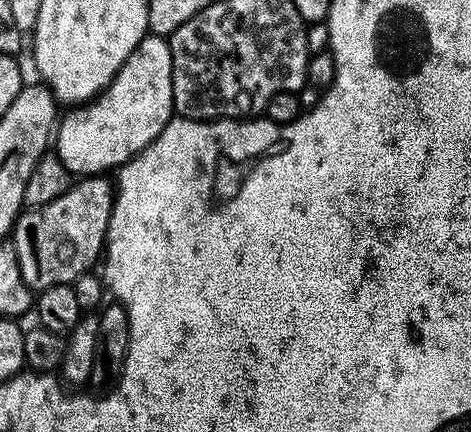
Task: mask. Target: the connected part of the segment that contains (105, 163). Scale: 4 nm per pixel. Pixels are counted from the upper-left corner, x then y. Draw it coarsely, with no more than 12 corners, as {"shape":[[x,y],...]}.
{"shape":[[149,34],[54,152],[77,177],[119,169],[173,119],[172,55]]}

